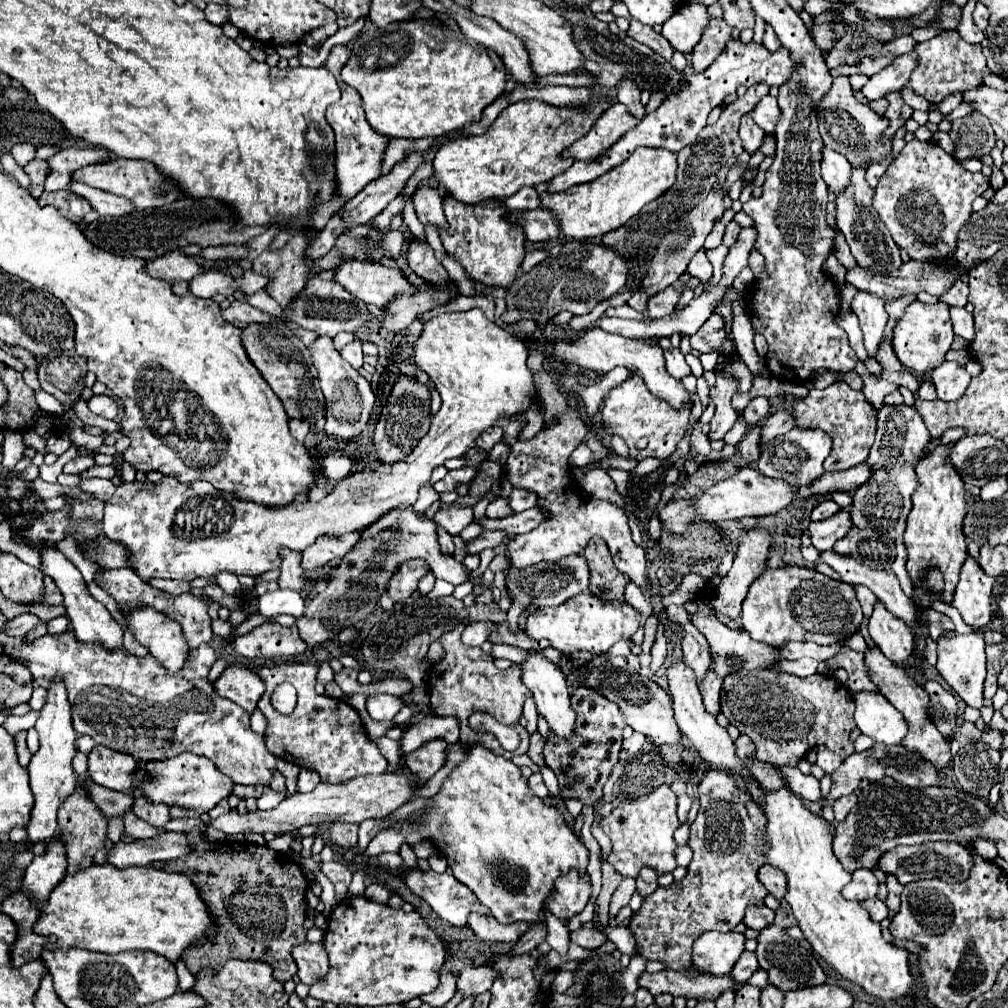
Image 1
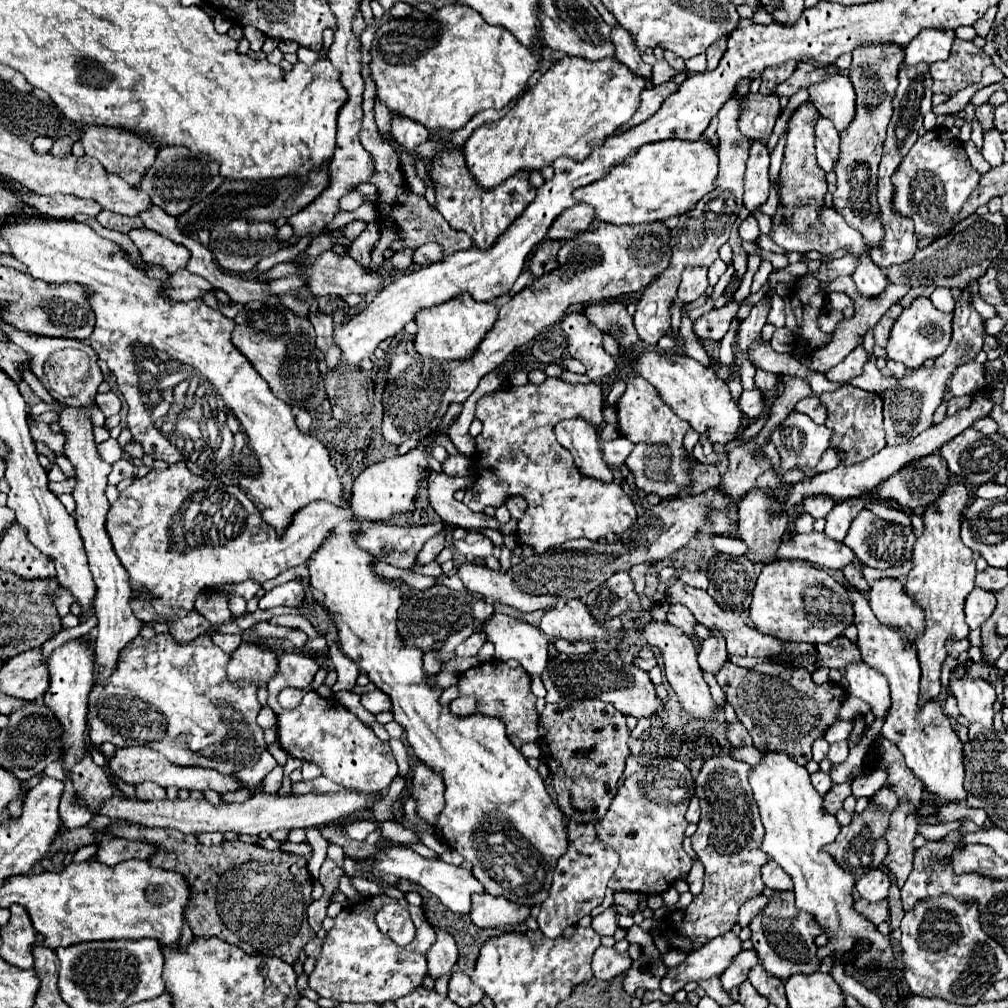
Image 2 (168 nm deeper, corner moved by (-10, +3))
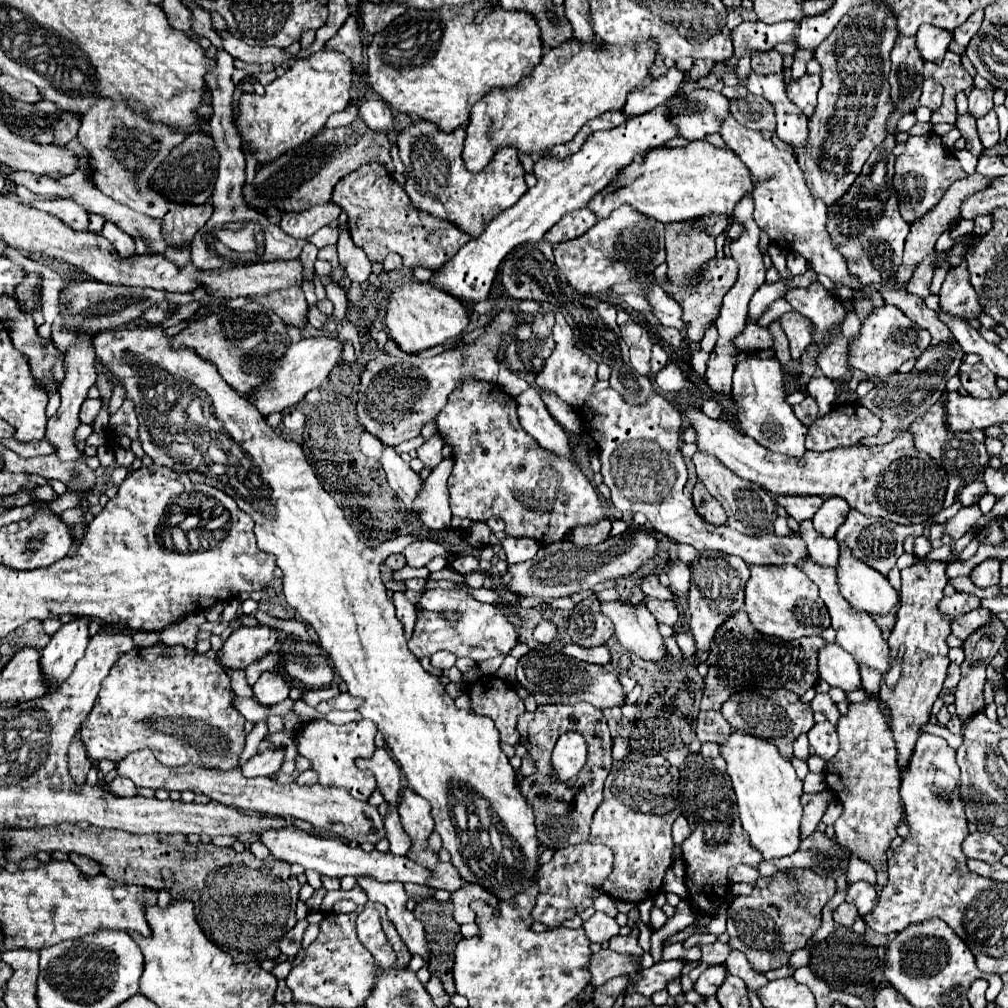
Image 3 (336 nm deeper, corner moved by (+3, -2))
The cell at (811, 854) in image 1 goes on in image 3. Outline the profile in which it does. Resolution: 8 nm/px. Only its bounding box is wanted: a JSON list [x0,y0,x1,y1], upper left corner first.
[720,731,802,859]

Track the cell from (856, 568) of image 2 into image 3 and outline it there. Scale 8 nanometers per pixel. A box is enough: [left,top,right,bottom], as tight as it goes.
[802,521,838,569]

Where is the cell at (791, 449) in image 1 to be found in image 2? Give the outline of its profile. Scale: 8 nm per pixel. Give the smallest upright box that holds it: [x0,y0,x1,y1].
[771,410,831,470]

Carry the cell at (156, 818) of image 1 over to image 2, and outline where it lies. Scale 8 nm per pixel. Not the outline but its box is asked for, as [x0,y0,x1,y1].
[135,782,165,800]

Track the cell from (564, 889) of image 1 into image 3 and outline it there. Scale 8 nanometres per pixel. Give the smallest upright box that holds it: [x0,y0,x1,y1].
[532,843,612,929]

